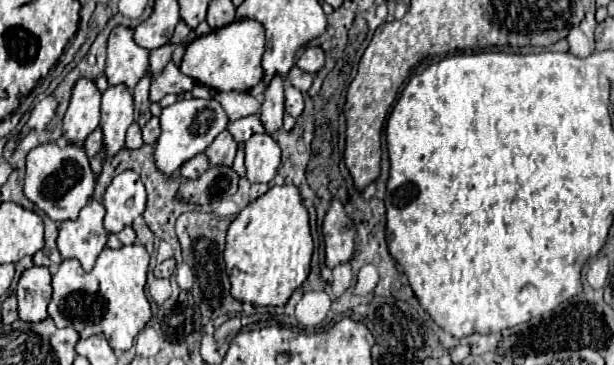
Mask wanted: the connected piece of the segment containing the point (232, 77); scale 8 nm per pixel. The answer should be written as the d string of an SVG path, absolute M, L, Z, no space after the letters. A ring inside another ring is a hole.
M235 20L219 30L211 30L207 36L195 38L185 48L181 60L181 72L195 82L205 84L217 92L247 92L259 84L263 76L261 56L265 52L265 30L257 20Z

